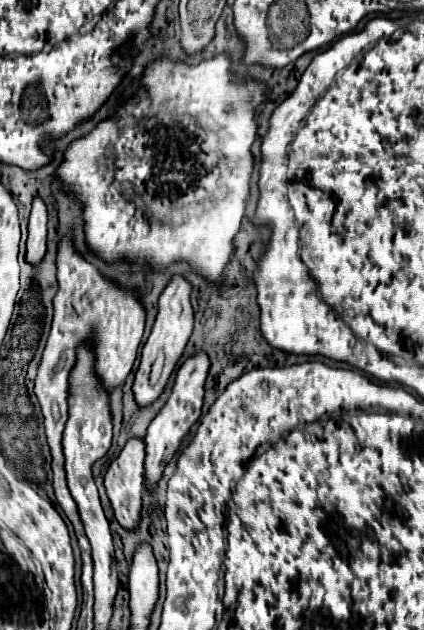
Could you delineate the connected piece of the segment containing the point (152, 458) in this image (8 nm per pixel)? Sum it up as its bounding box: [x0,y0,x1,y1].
[145,353,209,491]

